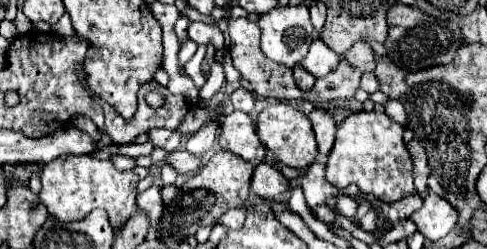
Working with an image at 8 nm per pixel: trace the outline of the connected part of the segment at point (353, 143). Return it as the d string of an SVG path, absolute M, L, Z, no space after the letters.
M376 106L372 112L362 110L350 114L338 124L336 142L326 160L326 180L336 188L356 184L364 194L374 194L386 204L414 194L412 158L406 150L406 144L402 142L402 134L404 126L390 120L382 106Z

